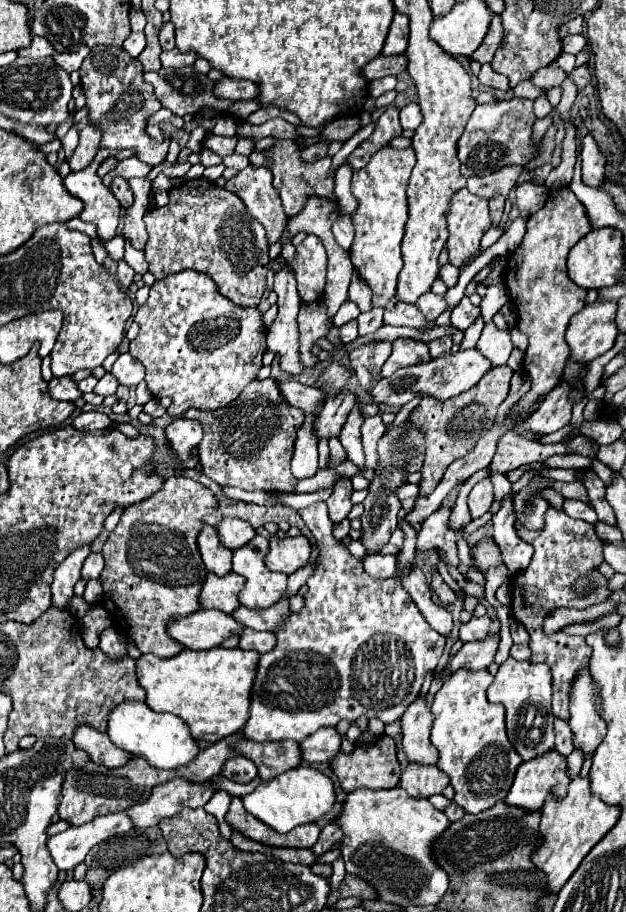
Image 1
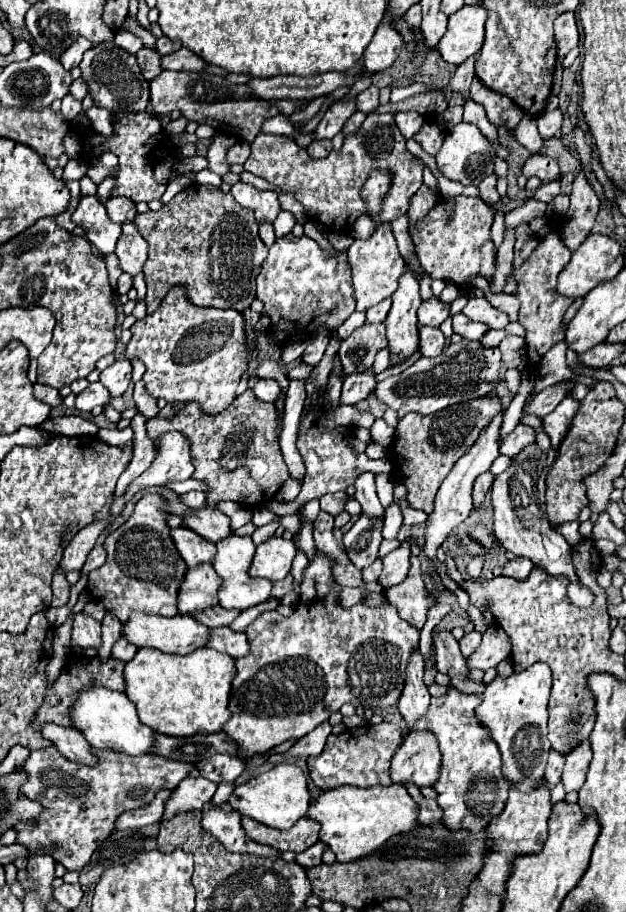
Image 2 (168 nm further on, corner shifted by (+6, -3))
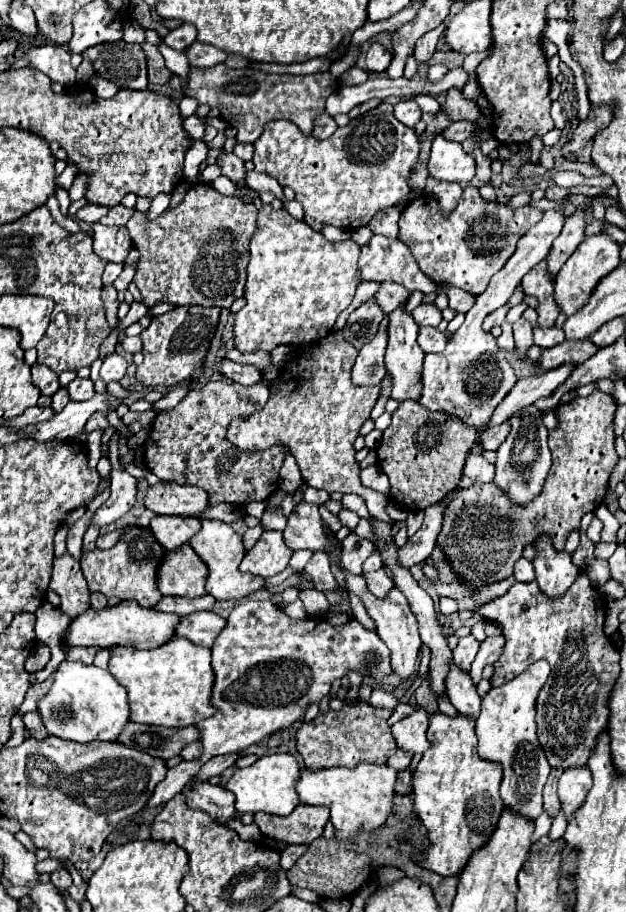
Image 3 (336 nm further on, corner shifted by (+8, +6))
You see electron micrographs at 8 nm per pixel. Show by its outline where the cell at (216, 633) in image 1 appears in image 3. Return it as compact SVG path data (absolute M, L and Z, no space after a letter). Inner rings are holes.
M124 600L114 608L104 608L100 612L88 610L88 614L72 620L64 640L68 646L110 648L118 644L118 646L134 646L134 648L148 650L166 644L176 634L178 622L180 622L178 614L166 614L156 608L144 608L136 600Z

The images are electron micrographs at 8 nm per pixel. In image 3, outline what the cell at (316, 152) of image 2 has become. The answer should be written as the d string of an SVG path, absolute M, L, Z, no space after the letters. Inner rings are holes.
M322 114L320 118L316 118L316 122L314 122L314 136L318 138L318 140L326 140L328 136L332 136L334 132L336 132L336 122L334 122L334 118L332 116L328 116L328 114Z

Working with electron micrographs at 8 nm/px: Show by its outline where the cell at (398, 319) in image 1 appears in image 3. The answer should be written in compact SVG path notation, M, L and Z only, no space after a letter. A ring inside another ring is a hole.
M422 326L420 334L418 334L418 344L424 352L440 352L446 346L444 338L446 338L446 334L442 334L438 328Z

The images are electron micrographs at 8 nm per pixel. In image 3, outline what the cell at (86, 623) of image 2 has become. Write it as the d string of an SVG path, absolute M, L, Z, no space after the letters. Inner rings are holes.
M70 554L62 558L54 558L50 590L56 590L56 594L62 598L60 610L72 620L84 614L86 610L90 610L88 584L82 578L80 562L74 560Z

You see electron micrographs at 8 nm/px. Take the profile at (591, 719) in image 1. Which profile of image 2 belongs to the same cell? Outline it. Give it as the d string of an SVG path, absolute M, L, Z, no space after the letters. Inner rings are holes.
M584 741L570 755L566 755L566 765L564 765L564 773L562 773L562 783L564 783L566 791L582 789L582 785L586 781L590 759L592 759L592 749L590 749L588 741Z

